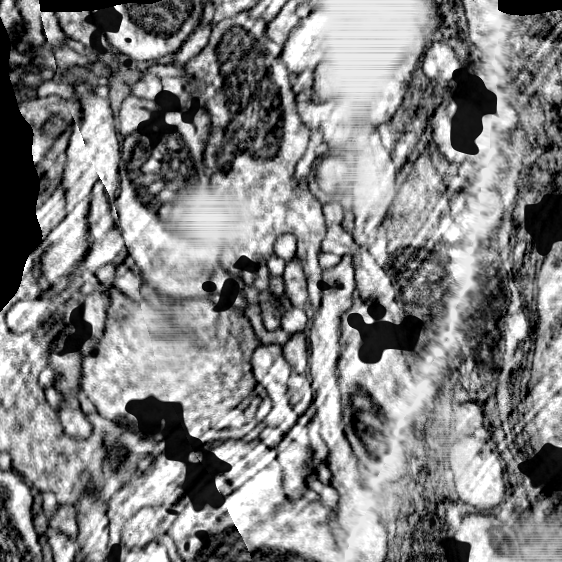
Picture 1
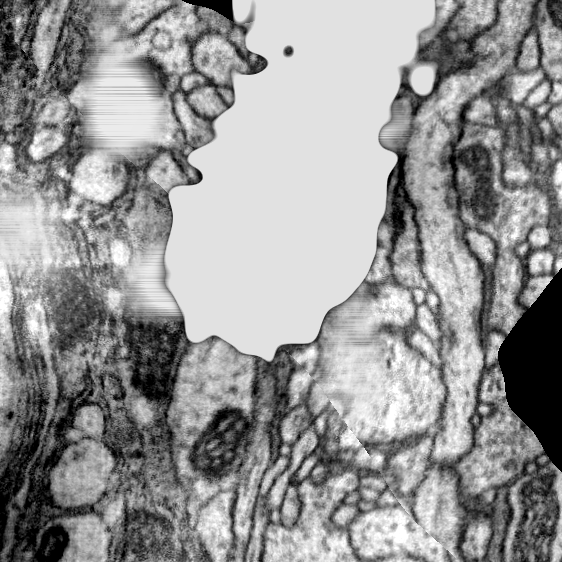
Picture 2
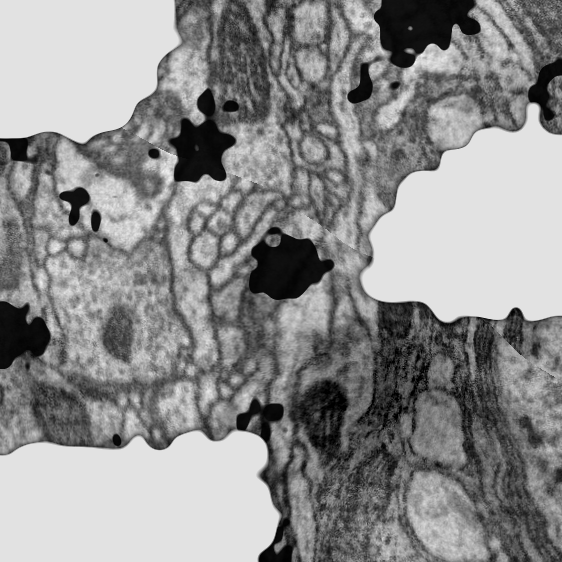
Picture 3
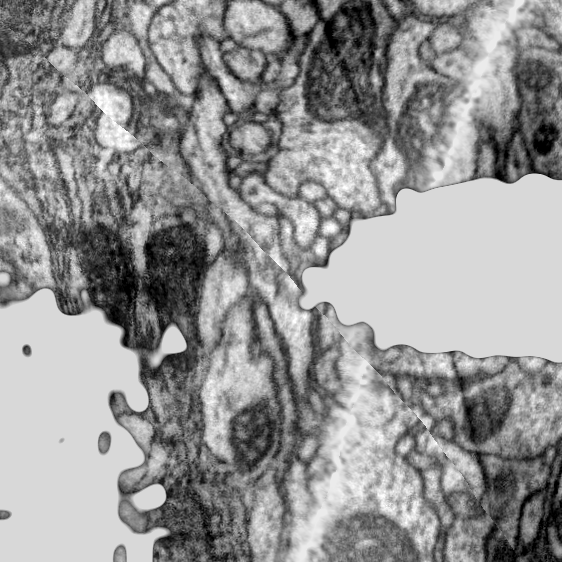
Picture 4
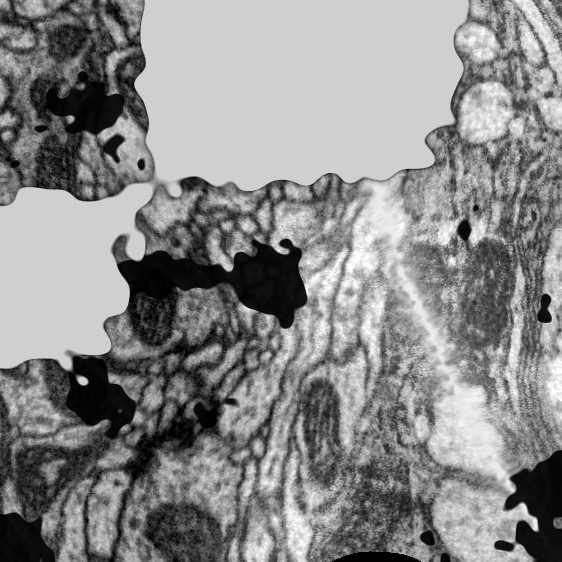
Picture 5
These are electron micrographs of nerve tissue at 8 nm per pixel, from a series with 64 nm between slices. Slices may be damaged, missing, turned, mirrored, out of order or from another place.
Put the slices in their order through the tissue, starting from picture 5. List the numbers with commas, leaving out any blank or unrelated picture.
5, 3, 4, 1, 2

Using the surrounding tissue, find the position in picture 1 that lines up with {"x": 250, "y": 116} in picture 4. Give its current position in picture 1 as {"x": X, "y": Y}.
{"x": 332, "y": 143}

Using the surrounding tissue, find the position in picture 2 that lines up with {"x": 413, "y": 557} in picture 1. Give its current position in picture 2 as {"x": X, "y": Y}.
{"x": 160, "y": 554}

